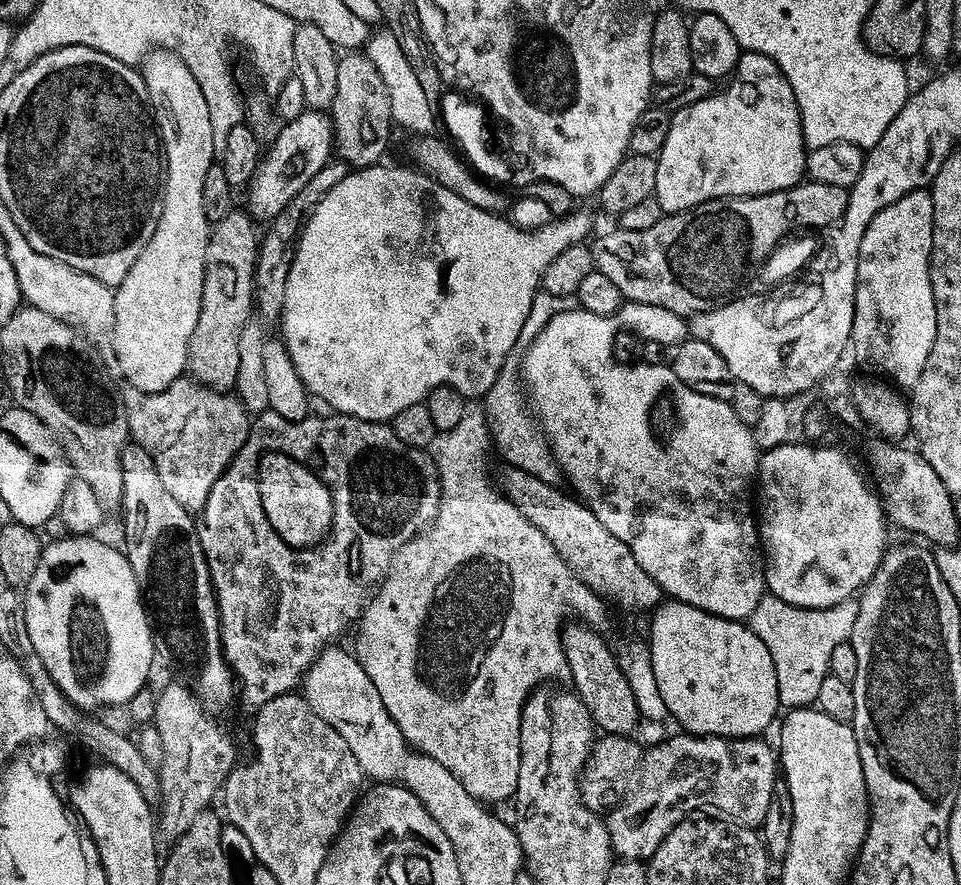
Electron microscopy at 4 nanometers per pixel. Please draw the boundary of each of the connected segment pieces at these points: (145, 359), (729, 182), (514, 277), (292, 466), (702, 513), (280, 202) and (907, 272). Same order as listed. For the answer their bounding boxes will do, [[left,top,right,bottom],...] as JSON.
[[112,47,214,392],[654,51,806,214],[278,162,592,422],[261,456,331,552],[530,302,766,622],[246,110,334,222],[850,190,936,390]]

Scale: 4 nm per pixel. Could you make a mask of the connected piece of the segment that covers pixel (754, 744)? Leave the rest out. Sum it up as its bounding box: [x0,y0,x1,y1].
[606,734,778,861]

